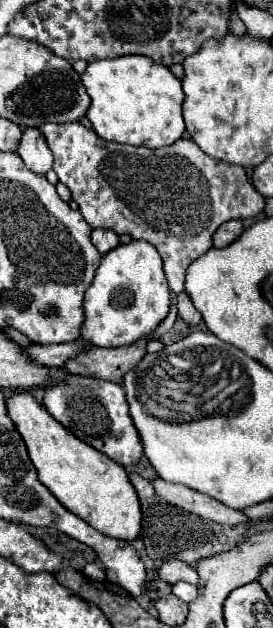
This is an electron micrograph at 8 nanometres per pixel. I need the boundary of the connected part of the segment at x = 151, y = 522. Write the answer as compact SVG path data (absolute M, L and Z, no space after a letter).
M137 473L129 475L129 479L131 479L131 483L139 495L139 501L141 501L141 511L143 511L141 539L147 547L147 555L155 561L179 559L185 563L197 563L199 559L209 557L213 553L233 549L241 539L245 539L247 529L257 523L257 521L251 521L243 527L223 527L223 525L209 523L207 519L199 519L197 515L191 515L191 513L167 503L165 499L161 499L149 479L145 479Z

